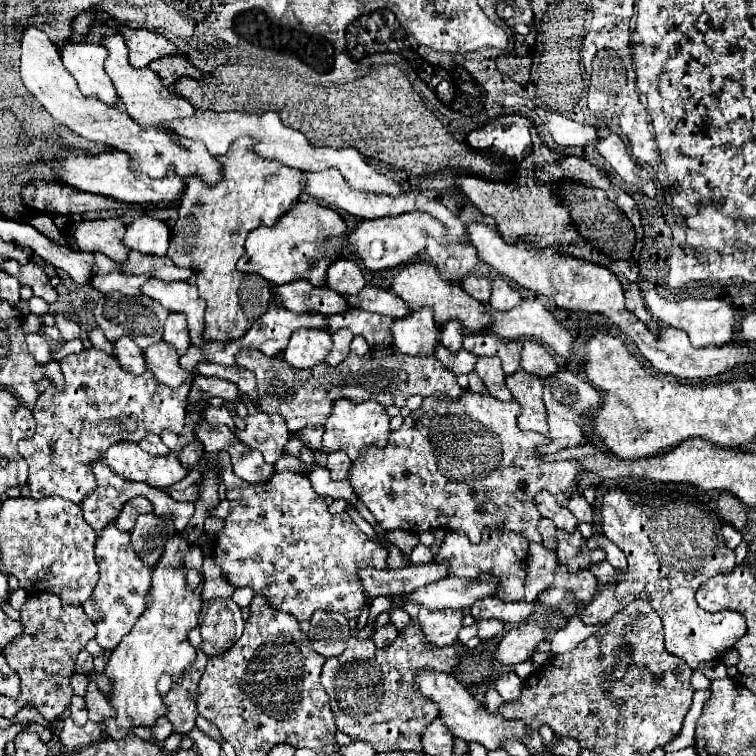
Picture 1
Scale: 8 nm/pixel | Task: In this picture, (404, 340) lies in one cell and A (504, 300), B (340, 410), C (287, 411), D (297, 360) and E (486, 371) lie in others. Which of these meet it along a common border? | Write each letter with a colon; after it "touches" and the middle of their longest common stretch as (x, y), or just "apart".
A: apart
B: apart
C: touches (411, 354)
D: apart
E: apart

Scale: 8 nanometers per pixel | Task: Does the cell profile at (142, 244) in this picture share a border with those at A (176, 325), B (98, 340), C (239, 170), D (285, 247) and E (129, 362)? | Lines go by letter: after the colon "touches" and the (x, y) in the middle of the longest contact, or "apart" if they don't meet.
A: apart
B: apart
C: touches (168, 242)
D: apart
E: apart

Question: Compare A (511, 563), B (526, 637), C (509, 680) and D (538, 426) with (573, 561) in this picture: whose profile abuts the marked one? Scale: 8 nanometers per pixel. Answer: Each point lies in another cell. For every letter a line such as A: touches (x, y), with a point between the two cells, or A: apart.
A: apart
B: apart
C: apart
D: apart

